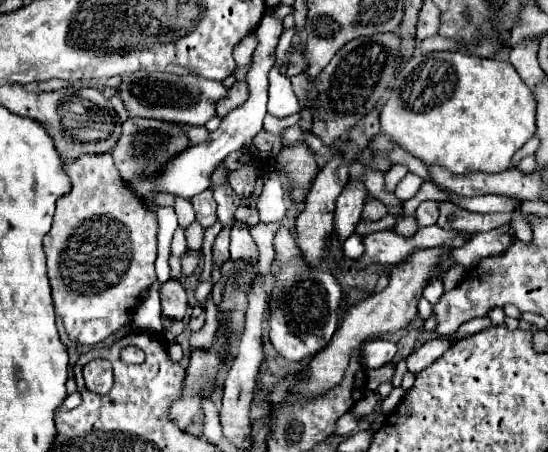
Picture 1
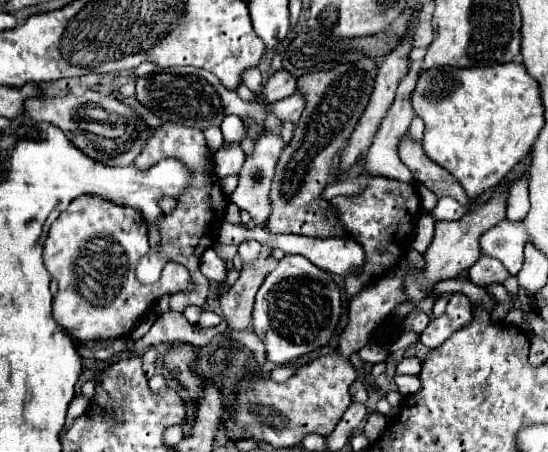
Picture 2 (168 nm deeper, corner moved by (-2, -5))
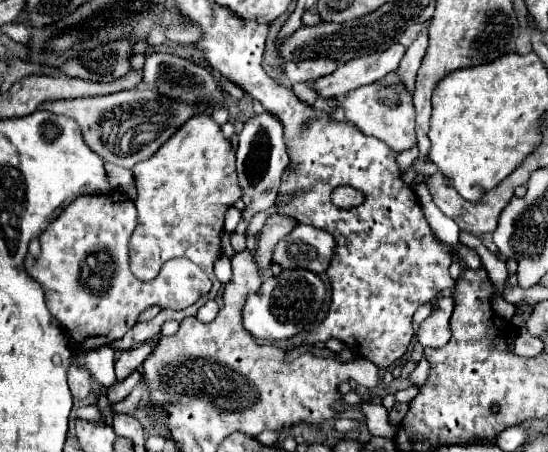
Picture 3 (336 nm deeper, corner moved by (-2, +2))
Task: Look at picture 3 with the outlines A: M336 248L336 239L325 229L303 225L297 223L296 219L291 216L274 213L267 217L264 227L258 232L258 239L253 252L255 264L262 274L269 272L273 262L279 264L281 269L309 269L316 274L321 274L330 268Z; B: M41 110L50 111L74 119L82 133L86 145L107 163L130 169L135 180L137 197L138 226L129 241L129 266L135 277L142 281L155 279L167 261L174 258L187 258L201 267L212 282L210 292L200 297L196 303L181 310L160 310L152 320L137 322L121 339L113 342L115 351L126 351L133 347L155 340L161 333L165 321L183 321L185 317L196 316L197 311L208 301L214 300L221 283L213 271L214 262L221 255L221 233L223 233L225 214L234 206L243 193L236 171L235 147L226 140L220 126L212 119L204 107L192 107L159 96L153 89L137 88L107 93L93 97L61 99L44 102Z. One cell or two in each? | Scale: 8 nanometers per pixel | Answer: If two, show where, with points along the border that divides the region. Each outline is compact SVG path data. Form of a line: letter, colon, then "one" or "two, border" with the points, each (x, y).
A: two, border (297, 223), (274, 246), (272, 262)
B: two, border (204, 112), (196, 113), (187, 118), (152, 155), (138, 161), (130, 169)

